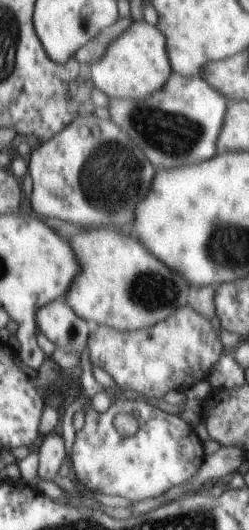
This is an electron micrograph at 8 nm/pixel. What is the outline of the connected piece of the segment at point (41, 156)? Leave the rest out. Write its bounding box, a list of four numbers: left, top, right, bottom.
[26,114,155,226]

